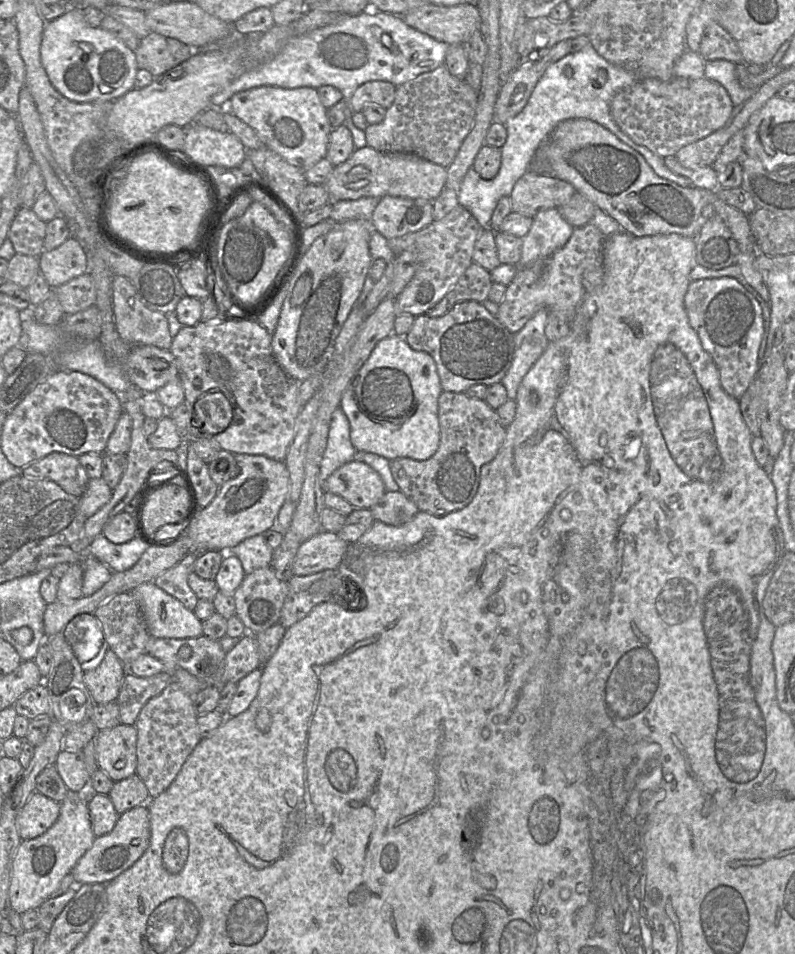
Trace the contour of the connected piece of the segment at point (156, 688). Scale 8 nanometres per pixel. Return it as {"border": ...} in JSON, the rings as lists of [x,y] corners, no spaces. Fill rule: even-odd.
{"border":[[[127,670],[116,699],[120,723],[135,725],[144,704],[160,694],[171,680],[172,676],[167,672],[160,672],[150,677],[139,677]]]}

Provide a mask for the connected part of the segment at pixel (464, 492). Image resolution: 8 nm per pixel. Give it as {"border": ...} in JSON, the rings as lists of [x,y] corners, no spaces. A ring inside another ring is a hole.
{"border":[[[442,391],[438,398],[440,442],[435,454],[427,460],[397,458],[390,461],[392,476],[419,510],[443,516],[465,507],[477,492],[484,464],[497,455],[506,436],[496,411],[484,399],[467,396],[464,392]]]}

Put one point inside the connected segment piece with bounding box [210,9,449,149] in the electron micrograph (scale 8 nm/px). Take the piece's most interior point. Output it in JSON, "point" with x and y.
{"point":[373,45]}

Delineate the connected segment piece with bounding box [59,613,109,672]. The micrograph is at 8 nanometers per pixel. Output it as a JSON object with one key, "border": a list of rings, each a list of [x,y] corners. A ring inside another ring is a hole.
{"border":[[[93,613],[75,616],[59,633],[70,645],[84,672],[97,667],[109,649],[101,624]]]}

